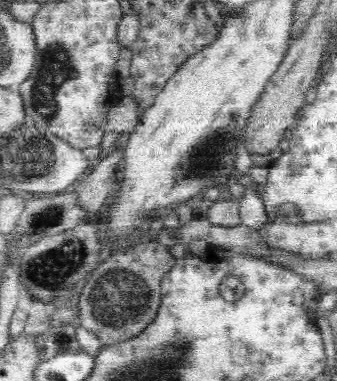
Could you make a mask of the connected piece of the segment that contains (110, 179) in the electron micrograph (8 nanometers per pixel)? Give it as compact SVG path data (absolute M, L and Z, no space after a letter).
M120 143L117 149L101 159L98 165L92 168L92 173L77 182L72 191L78 194L80 208L86 210L86 217L91 218L100 209L103 209L108 201L108 197L116 193L118 179L116 178L116 169L120 161L125 159L124 146Z

